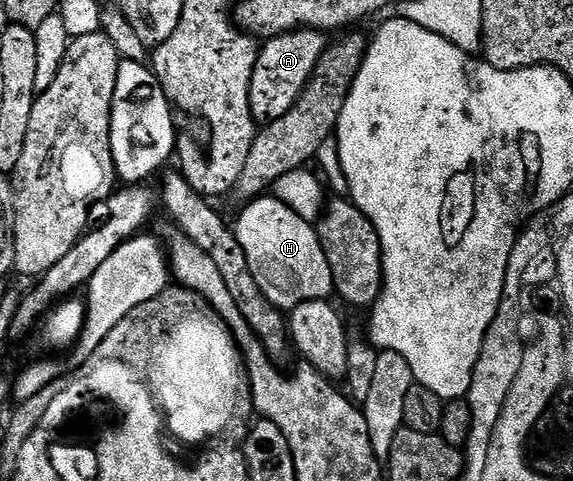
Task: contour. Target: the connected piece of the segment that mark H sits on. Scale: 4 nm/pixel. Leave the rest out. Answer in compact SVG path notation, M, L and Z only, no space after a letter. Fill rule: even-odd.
M259 196L237 215L237 222L244 222L244 240L254 248L254 256L262 258L262 266L268 274L266 278L276 278L276 288L280 298L288 290L292 298L292 308L302 302L325 299L333 289L330 271L326 269L326 257L318 243L318 231L311 223L300 220L298 216L278 198ZM260 242L260 244L258 244ZM327 293L327 294L326 294Z

